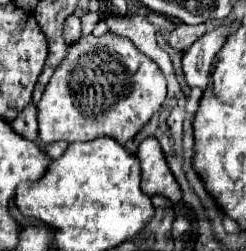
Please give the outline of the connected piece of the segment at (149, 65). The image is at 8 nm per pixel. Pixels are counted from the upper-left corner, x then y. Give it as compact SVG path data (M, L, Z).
M111 32L99 38L83 36L77 44L69 46L67 58L57 66L55 74L51 76L43 92L43 98L37 108L39 142L45 146L57 140L65 140L71 144L71 142L87 142L101 136L109 136L119 144L125 144L127 140L135 138L137 132L147 124L147 120L151 120L151 116L161 108L165 94L167 94L165 76L161 74L159 66L145 54L141 54L131 40L115 36Z

